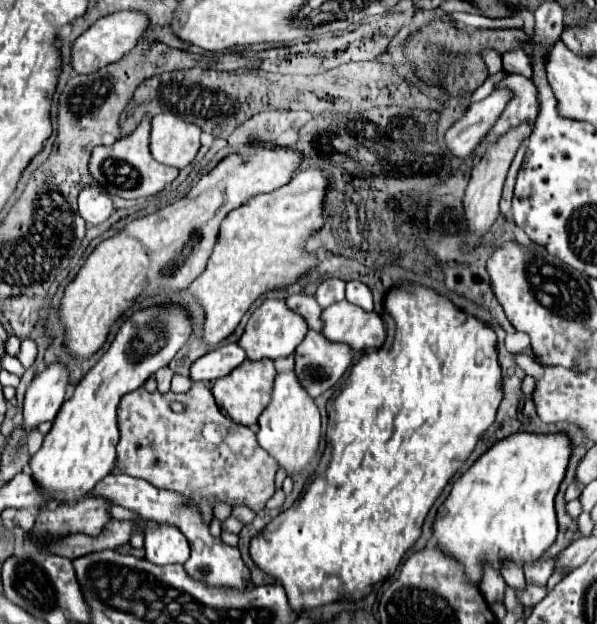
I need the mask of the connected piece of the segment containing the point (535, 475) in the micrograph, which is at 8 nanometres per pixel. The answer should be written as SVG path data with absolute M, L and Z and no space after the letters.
M513 433L491 445L451 487L433 523L433 539L443 553L463 563L467 581L481 583L483 563L499 567L503 559L527 563L539 559L557 537L555 495L565 477L571 457L571 439L565 433Z

